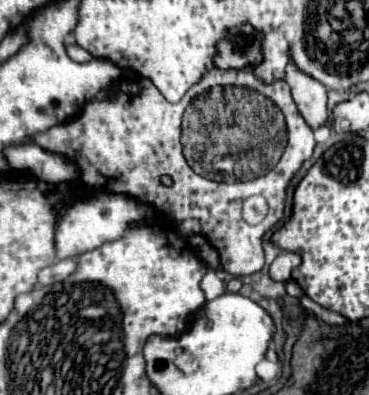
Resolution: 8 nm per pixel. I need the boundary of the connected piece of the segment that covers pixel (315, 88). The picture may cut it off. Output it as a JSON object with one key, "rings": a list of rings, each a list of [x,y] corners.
{"rings":[[[292,61],[286,67],[286,83],[292,89],[292,99],[300,111],[300,115],[308,121],[312,129],[318,129],[326,123],[326,87],[298,69]]]}

